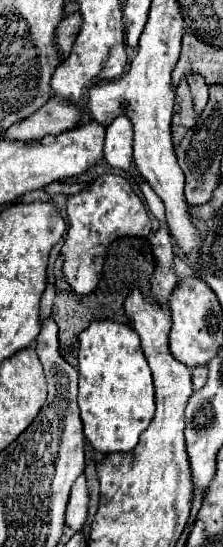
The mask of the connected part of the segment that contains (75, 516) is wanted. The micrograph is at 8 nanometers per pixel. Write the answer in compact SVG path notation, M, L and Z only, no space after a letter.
M80 476L70 490L70 500L66 508L66 524L74 530L82 530L86 522L86 512L88 512L88 488L86 488L86 478Z

